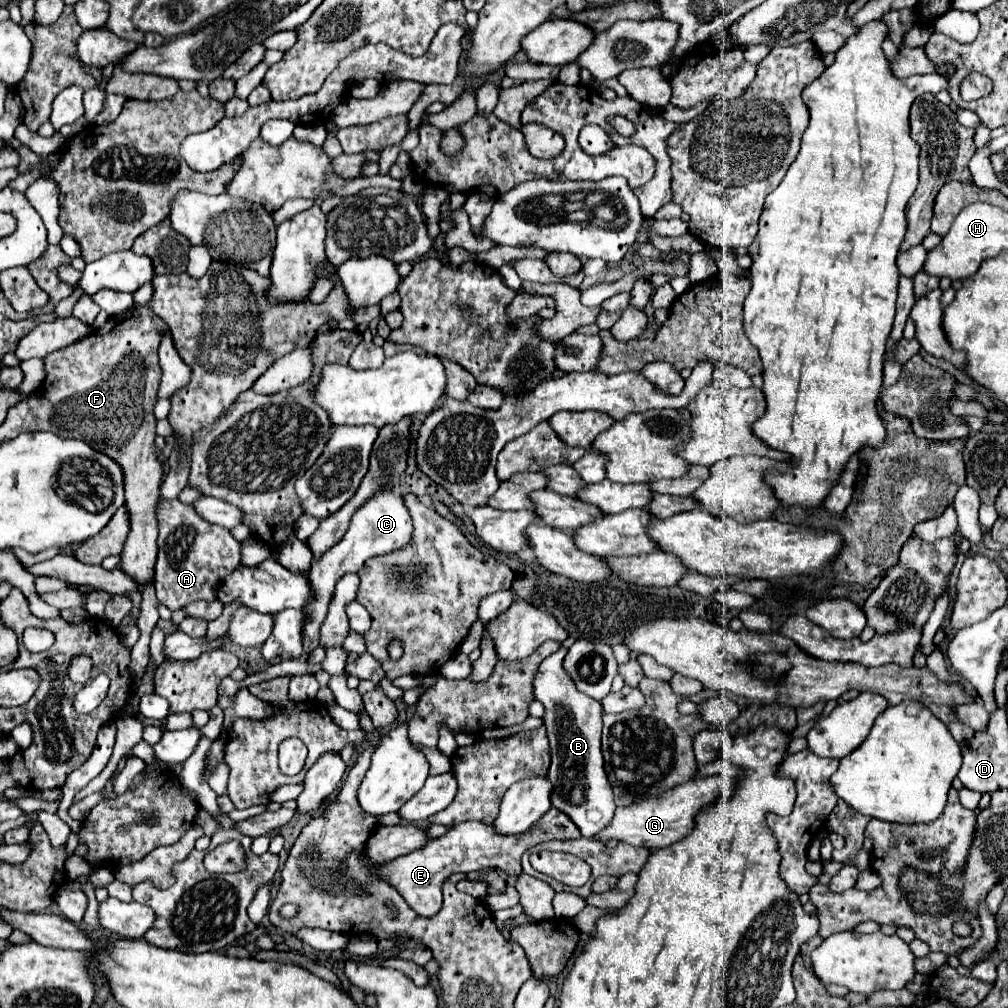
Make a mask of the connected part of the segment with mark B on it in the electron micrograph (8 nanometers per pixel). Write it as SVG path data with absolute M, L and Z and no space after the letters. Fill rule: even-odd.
M559 648L551 656L547 656L535 678L533 678L533 694L545 706L545 728L547 738L551 742L551 768L547 778L553 784L551 804L565 812L581 830L585 838L593 838L599 828L609 824L615 812L611 784L603 770L601 756L601 704L583 692L577 692L571 676L563 668L563 658L567 650ZM575 792L583 794L581 802L573 802Z

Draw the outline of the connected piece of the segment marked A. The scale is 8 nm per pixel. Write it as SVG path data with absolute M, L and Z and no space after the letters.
M159 498L155 512L159 524L159 558L155 564L157 600L171 612L181 610L185 604L195 600L215 600L215 586L227 576L227 572L233 572L233 568L241 564L239 542L227 528L199 520L193 508L179 500Z

